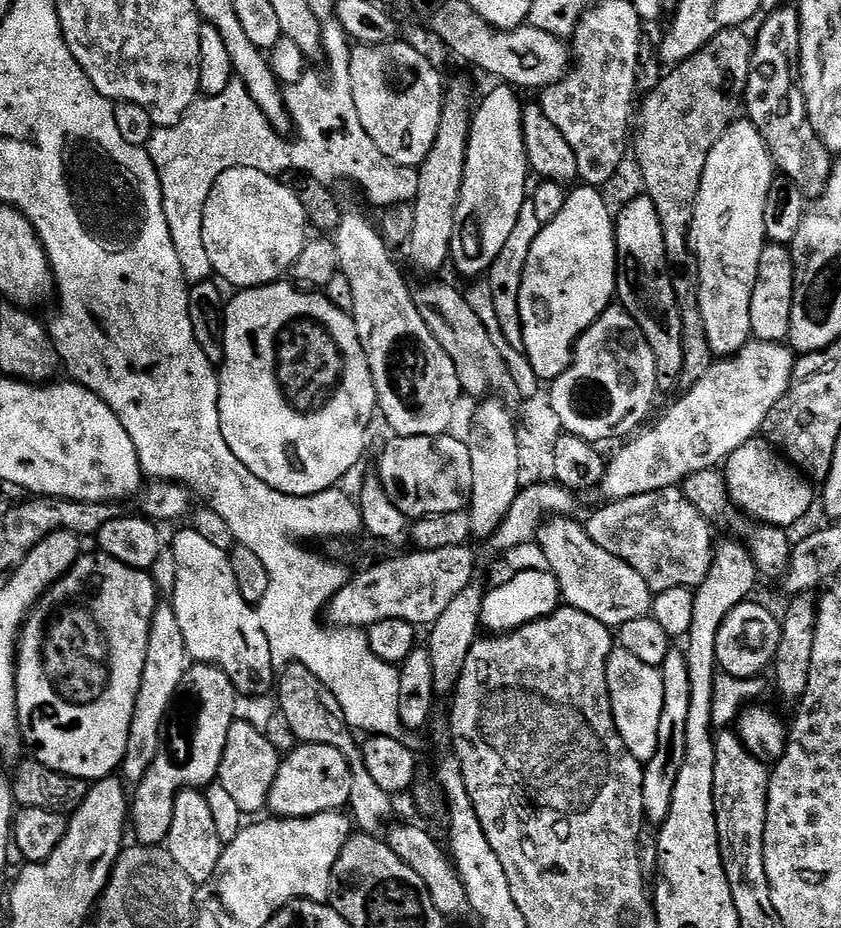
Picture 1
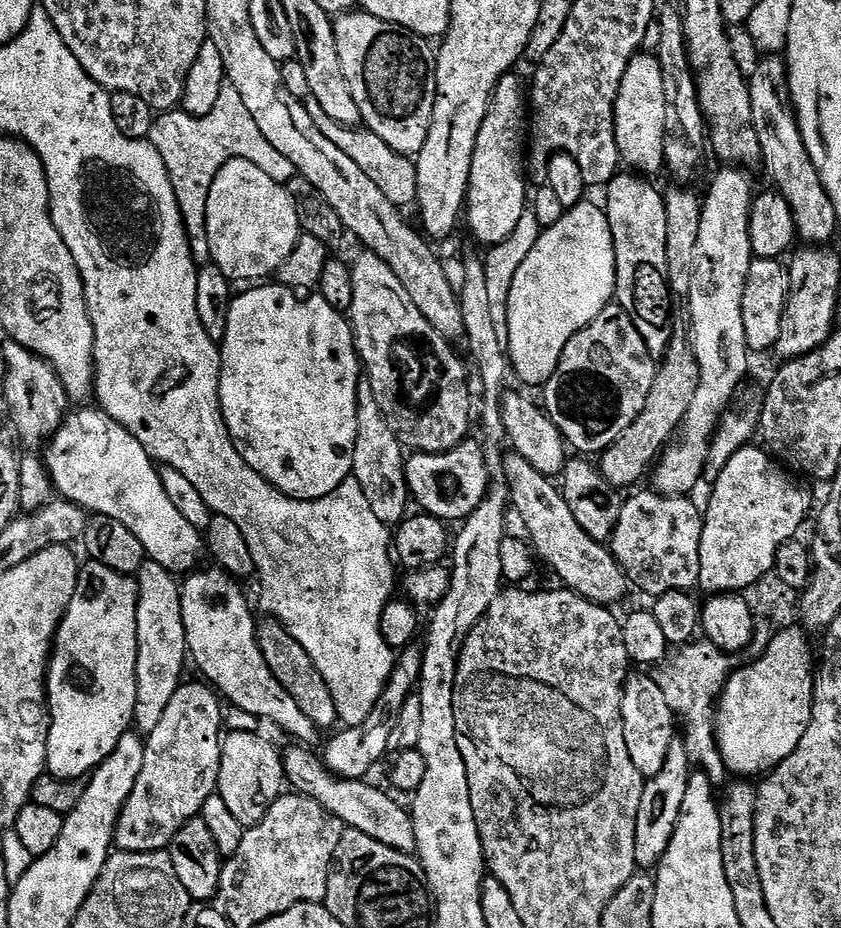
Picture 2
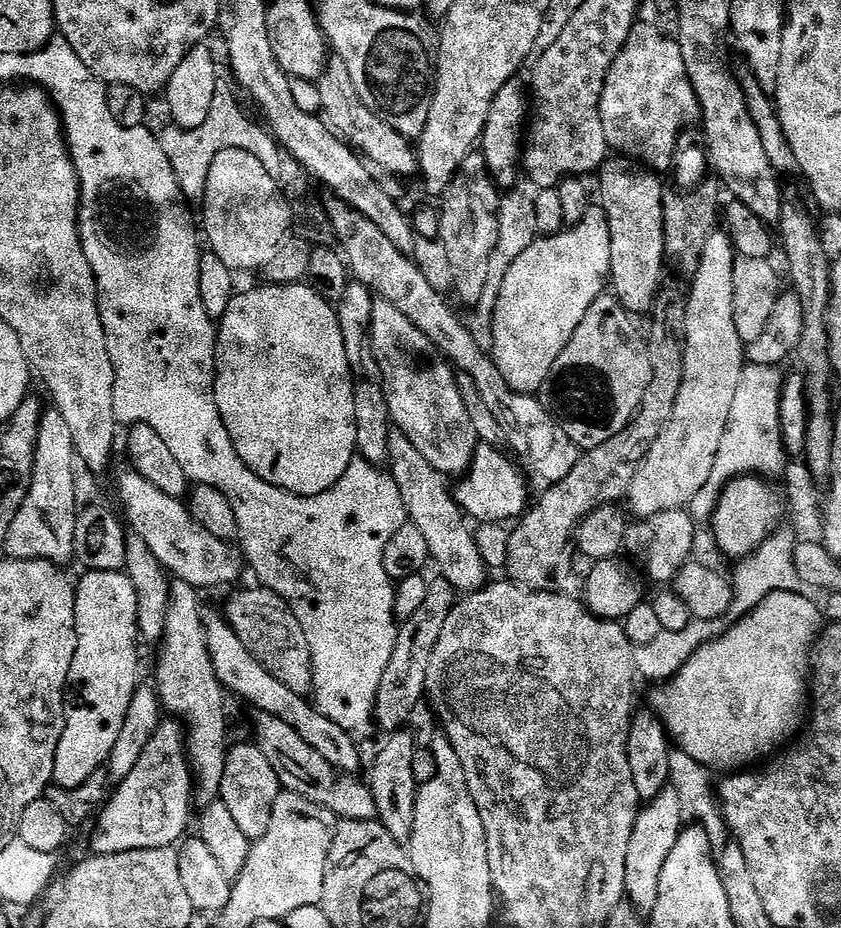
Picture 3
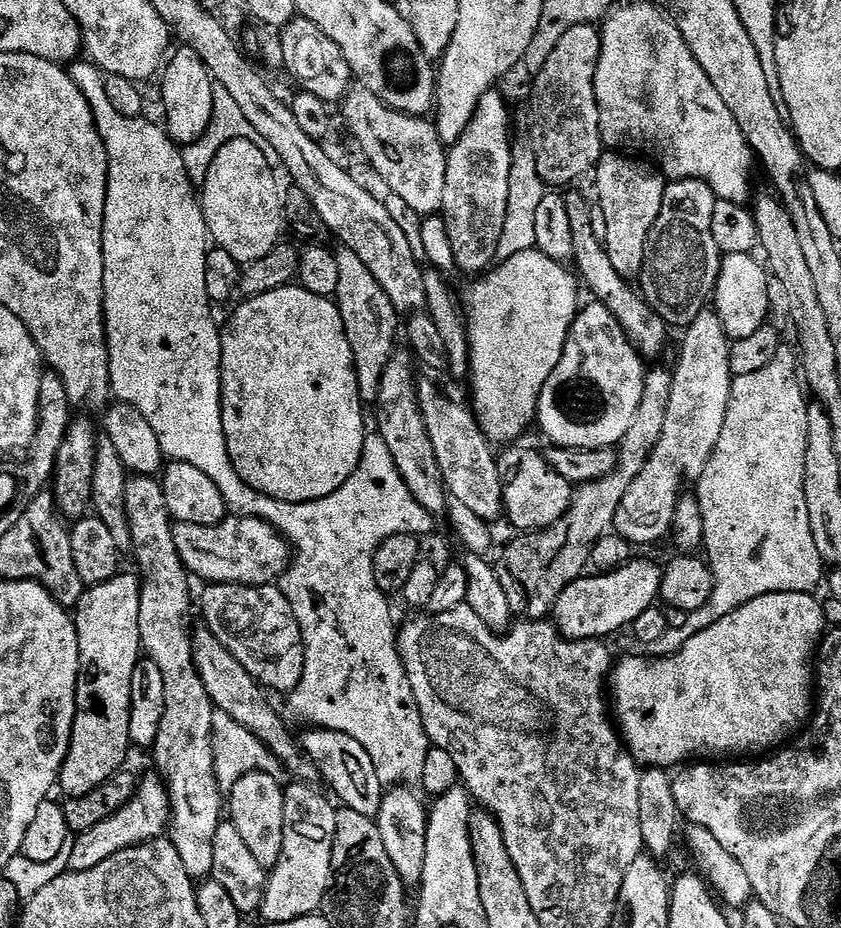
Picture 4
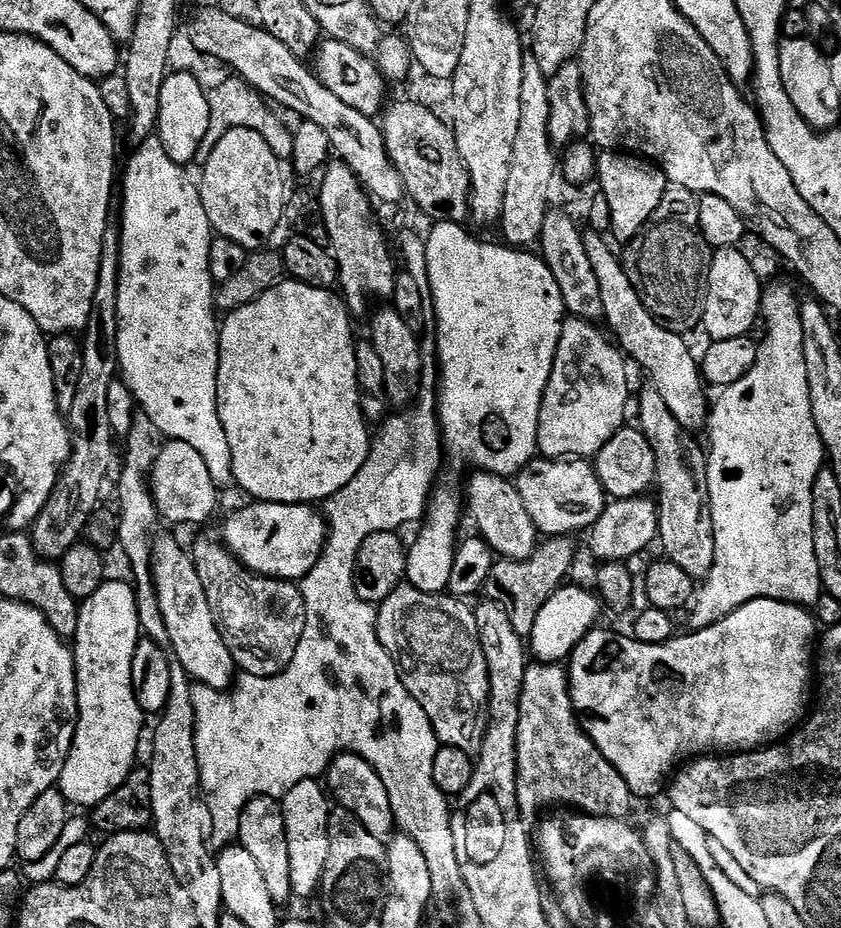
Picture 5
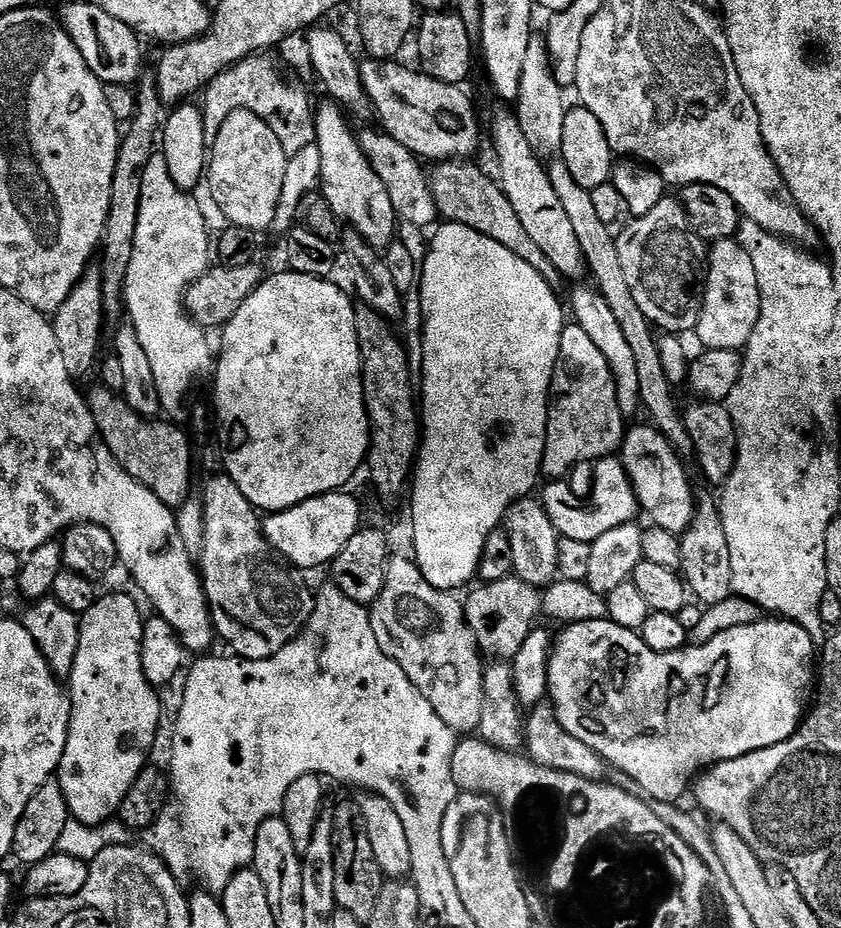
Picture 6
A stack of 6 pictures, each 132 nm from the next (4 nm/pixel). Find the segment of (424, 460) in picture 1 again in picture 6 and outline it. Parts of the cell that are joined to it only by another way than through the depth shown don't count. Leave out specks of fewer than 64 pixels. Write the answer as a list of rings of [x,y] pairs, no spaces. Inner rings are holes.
[[[615,455],[605,456],[604,459],[595,461],[595,468],[592,493],[589,494],[588,500],[583,500],[570,485],[564,484],[568,482],[563,479],[545,483],[544,496],[542,495],[544,509],[546,514],[550,514],[550,522],[554,522],[554,530],[560,533],[561,537],[588,545],[602,538],[602,534],[614,530],[614,526],[633,523],[638,516],[636,495],[623,463]]]

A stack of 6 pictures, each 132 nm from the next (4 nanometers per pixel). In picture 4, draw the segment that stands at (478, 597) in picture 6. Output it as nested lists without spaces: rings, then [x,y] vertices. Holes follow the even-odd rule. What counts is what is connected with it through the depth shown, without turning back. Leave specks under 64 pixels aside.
[[[649,367],[644,373],[644,389],[642,402],[638,402],[638,414],[634,414],[630,430],[626,430],[624,439],[618,445],[616,469],[606,474],[606,478],[579,485],[573,491],[572,505],[566,514],[562,514],[562,518],[558,518],[558,522],[554,522],[554,526],[517,535],[517,540],[505,550],[496,572],[517,617],[524,620],[545,619],[553,611],[559,595],[572,582],[585,575],[594,546],[612,528],[622,497],[626,495],[626,490],[630,490],[630,482],[638,478],[662,438],[662,426],[666,426],[666,410],[673,394],[673,373],[671,376],[664,368]],[[516,580],[524,592],[516,592]]]

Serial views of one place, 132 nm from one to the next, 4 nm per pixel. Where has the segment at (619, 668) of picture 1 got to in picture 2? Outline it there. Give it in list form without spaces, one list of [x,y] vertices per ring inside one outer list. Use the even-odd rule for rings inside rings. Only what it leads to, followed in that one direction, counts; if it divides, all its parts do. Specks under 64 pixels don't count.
[[[629,675],[622,694],[622,726],[626,734],[626,750],[630,750],[630,762],[634,762],[638,774],[650,778],[662,770],[666,754],[670,754],[670,746],[678,736],[677,724],[656,679],[651,675]]]

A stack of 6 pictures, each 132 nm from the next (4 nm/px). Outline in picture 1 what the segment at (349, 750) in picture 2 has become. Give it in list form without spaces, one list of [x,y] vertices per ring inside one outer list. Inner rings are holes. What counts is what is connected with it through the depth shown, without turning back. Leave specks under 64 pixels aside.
[[[297,743],[296,749],[280,762],[278,778],[268,792],[266,808],[276,818],[302,818],[349,807],[352,765],[334,746]]]

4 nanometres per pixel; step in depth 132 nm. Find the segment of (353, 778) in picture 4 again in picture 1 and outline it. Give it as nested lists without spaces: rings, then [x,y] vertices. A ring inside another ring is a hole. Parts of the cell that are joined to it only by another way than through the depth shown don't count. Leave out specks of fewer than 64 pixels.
[[[192,526],[186,528],[172,540],[176,581],[172,584],[170,603],[174,614],[178,614],[188,659],[220,668],[241,697],[268,696],[271,688],[273,691],[277,687],[278,668],[272,663],[270,642],[266,642],[260,613],[242,598],[228,561],[229,553],[218,550]]]

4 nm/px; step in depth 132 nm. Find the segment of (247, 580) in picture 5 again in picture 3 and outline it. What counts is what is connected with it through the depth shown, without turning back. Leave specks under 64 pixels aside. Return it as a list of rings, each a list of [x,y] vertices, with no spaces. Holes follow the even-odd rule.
[[[255,586],[245,592],[236,592],[228,600],[228,605],[222,609],[228,625],[236,631],[242,640],[242,646],[254,654],[254,658],[286,690],[294,690],[294,694],[308,698],[314,692],[314,669],[312,669],[312,655],[310,642],[306,642],[306,634],[302,634],[302,626],[298,626],[298,618],[290,610],[290,606],[278,594],[269,588]]]

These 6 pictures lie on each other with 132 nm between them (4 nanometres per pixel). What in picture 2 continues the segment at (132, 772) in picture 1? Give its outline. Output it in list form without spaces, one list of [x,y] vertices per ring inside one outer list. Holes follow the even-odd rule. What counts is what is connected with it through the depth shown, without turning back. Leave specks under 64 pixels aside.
[[[145,559],[144,565],[134,573],[138,586],[138,670],[136,671],[136,705],[134,706],[134,728],[141,734],[147,734],[158,726],[170,698],[180,689],[184,676],[184,660],[189,659],[186,642],[186,626],[182,622],[182,598],[180,597],[181,581],[166,566]]]

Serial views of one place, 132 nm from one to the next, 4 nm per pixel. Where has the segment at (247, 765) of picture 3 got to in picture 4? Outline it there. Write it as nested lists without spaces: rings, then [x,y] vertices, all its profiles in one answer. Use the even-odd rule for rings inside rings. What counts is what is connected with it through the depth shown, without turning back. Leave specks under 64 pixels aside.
[[[251,772],[242,778],[238,778],[238,782],[234,786],[232,792],[226,796],[226,812],[230,817],[230,822],[238,830],[238,834],[242,834],[243,840],[246,841],[246,847],[254,854],[258,866],[262,866],[266,870],[271,870],[278,862],[278,858],[282,858],[282,830],[284,829],[284,790],[285,785],[279,784],[281,781],[277,777],[266,774],[265,772]]]

